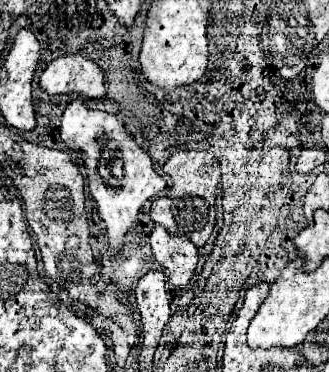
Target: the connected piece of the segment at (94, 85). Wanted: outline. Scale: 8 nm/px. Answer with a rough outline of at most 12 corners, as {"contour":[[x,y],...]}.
{"contour":[[81,54],[53,60],[39,86],[49,96],[105,96],[101,68]]}

